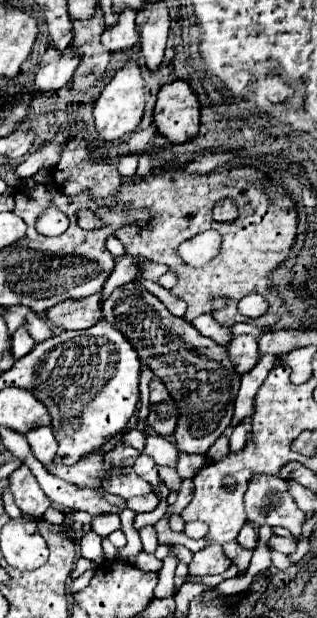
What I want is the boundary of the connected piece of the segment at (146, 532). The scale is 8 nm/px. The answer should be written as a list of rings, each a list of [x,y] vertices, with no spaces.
[[[147,525],[143,527],[140,531],[140,540],[142,542],[142,549],[149,554],[154,554],[157,546],[158,539],[156,532],[154,530],[154,525]]]

